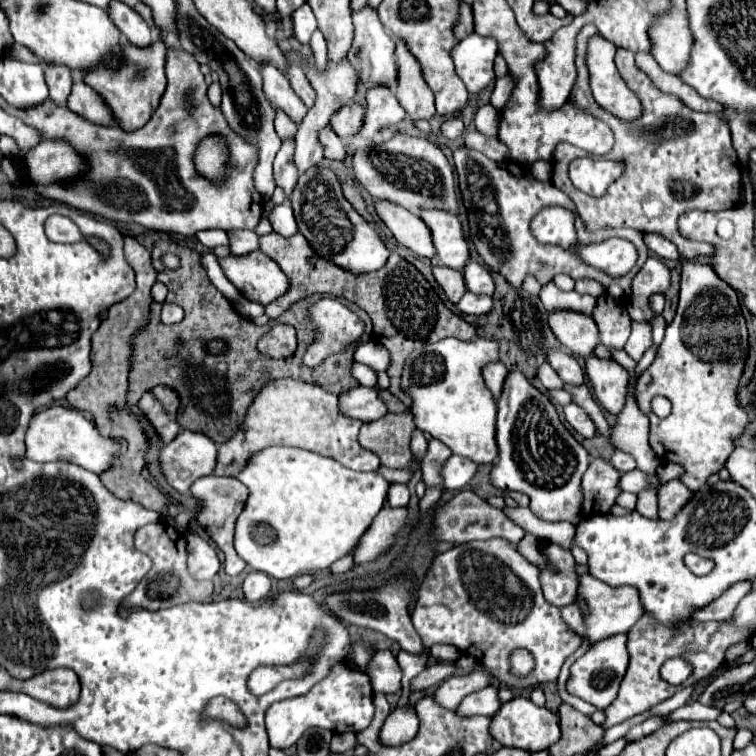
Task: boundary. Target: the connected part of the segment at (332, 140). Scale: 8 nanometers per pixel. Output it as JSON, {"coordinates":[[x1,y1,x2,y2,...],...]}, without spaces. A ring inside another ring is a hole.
{"coordinates":[[323,127,317,133,317,139,323,145,323,153,327,159,335,159,335,161,343,161,345,159,345,145,341,143,341,139,333,133,333,129]]}

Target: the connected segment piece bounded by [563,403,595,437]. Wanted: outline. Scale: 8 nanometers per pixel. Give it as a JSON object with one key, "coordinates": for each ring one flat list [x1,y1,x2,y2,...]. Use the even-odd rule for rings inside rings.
{"coordinates":[[569,403,569,405,565,405,563,413,565,413,565,419,569,421,569,425,571,425,579,435,583,435,583,437,593,437,593,435,595,435,595,425,593,425,593,421,585,415,585,411,583,411,579,405]]}

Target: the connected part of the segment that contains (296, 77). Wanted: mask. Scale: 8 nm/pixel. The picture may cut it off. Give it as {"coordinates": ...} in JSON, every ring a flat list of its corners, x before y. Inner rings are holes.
{"coordinates":[[287,67,285,77,289,79,291,89,299,95,299,99,301,99,307,107,311,107,311,103,313,103,313,99,315,99,315,93,311,91,311,85,309,85,303,69,301,69,301,67]]}

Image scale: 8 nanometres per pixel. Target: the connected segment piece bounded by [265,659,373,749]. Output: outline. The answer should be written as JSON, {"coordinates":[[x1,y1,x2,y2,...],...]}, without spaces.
{"coordinates":[[347,659,337,661,329,675,311,687,311,691,303,697,285,699,279,703,273,703,265,713,265,725,269,733,271,747,287,749,309,729,309,727,321,727,329,729,333,733,345,733,345,731,361,731,367,727,373,719,373,703,371,703,371,683,367,679,367,673,357,671]]}

